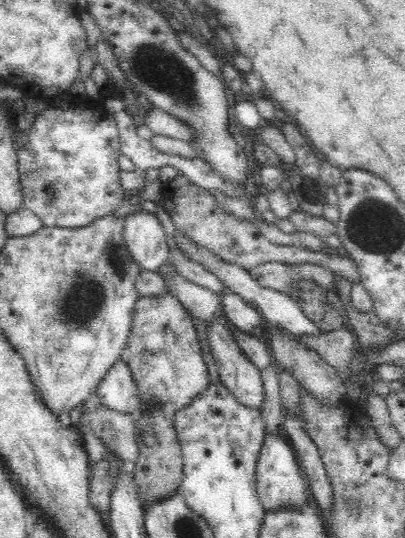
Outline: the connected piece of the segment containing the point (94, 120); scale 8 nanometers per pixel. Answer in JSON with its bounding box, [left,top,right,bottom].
[16,104,125,228]

